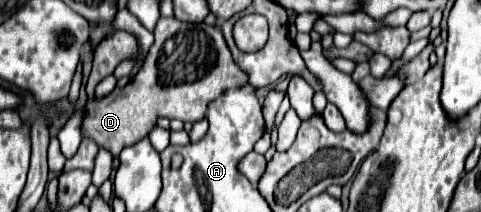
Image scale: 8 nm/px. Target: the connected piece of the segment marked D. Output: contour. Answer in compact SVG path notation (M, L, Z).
M160 17L154 29L154 45L140 73L122 89L114 89L104 99L90 99L86 105L82 135L92 137L100 147L112 151L114 157L126 145L134 145L150 133L158 117L170 117L196 123L204 119L210 101L228 89L248 83L244 73L232 59L230 49L218 27L206 23L182 23L174 17Z

